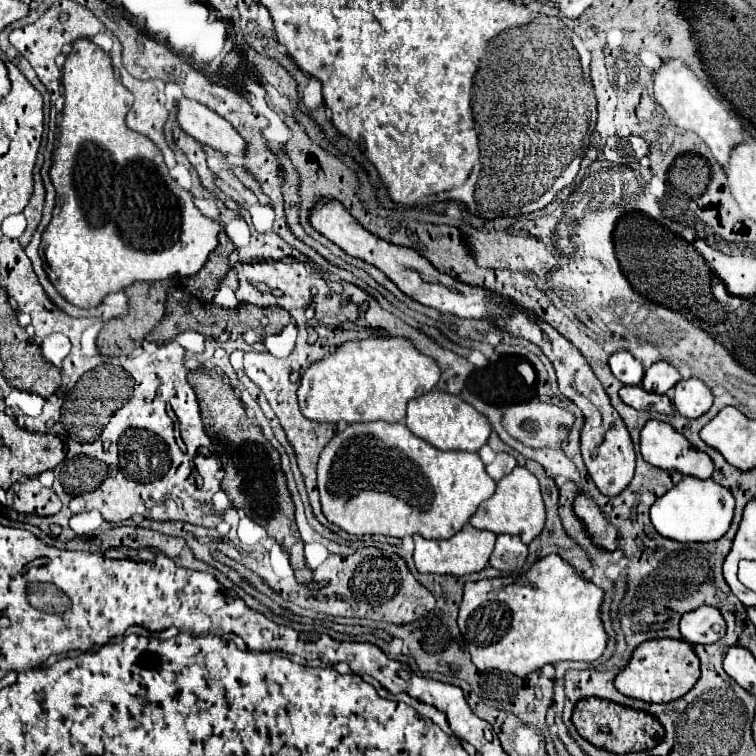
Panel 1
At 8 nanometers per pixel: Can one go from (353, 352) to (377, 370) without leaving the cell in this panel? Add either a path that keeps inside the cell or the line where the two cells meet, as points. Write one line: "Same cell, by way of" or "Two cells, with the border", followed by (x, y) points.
Same cell, by way of (365, 363)

